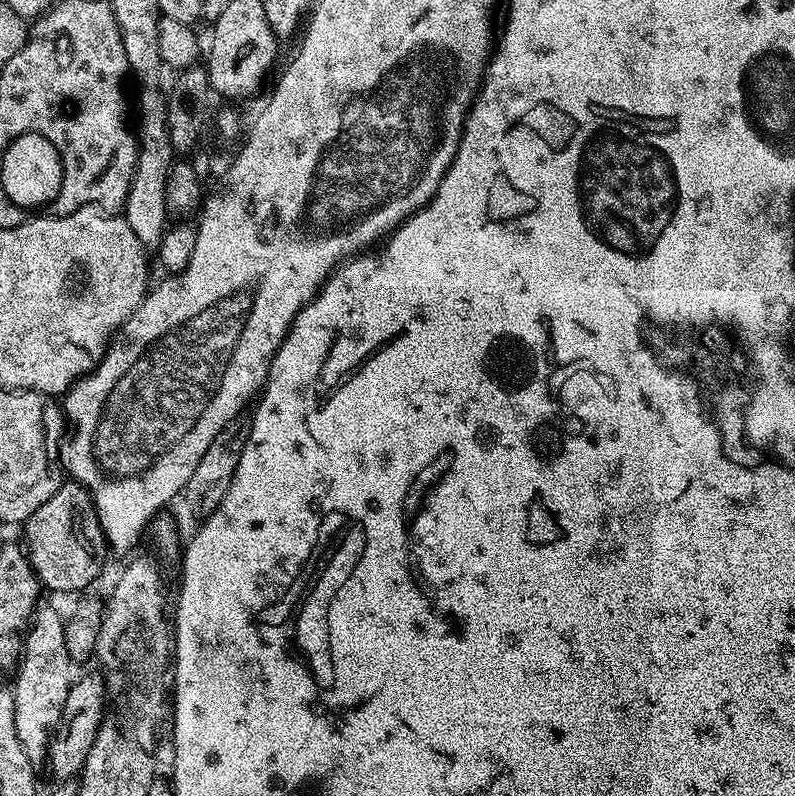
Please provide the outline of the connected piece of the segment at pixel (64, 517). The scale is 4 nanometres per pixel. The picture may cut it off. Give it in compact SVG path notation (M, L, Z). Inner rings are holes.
M61 483L58 491L50 494L50 498L24 521L22 531L28 560L47 591L49 588L52 592L80 592L99 578L106 541L92 499L81 484Z

